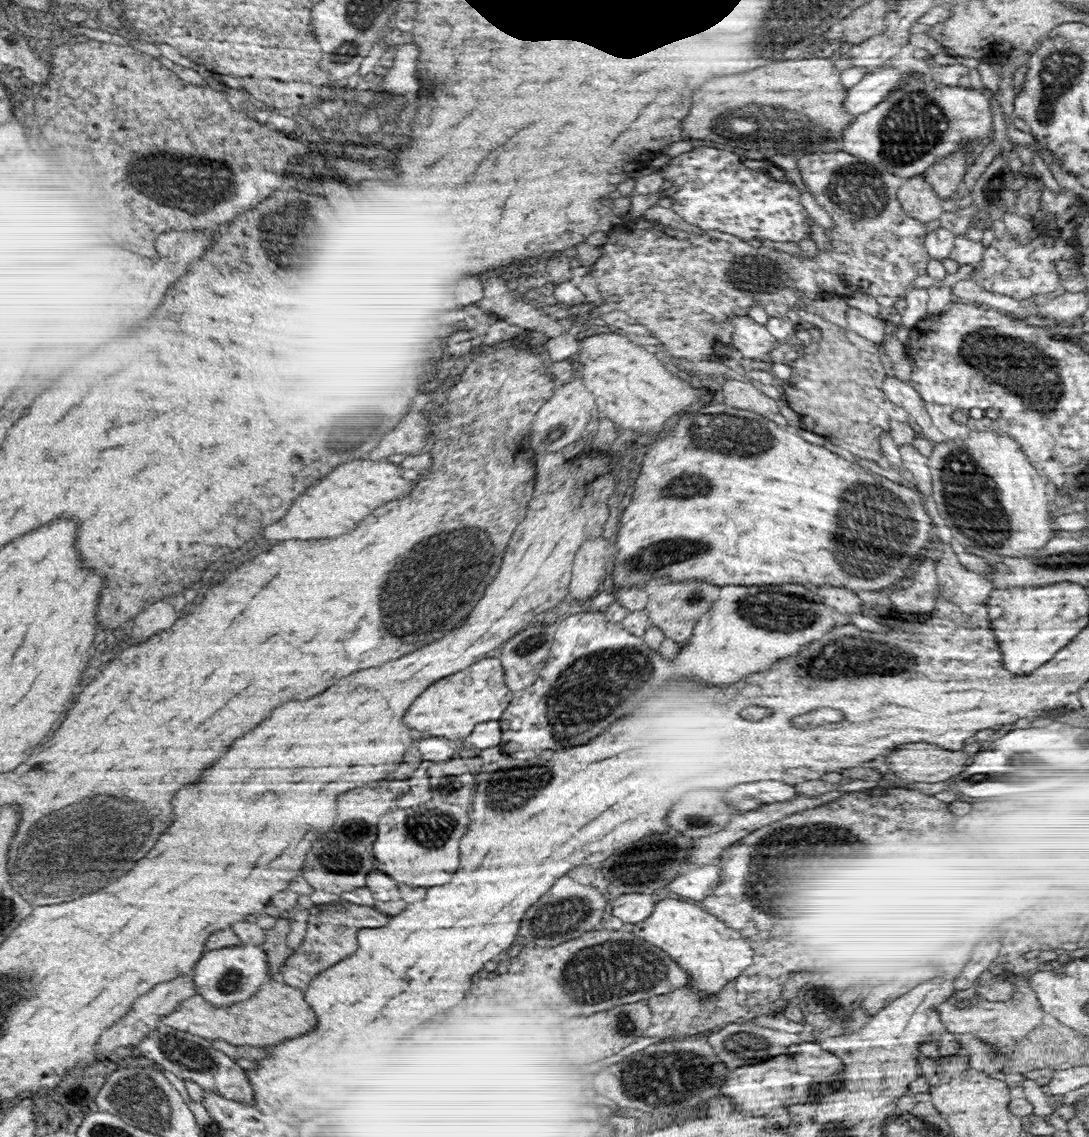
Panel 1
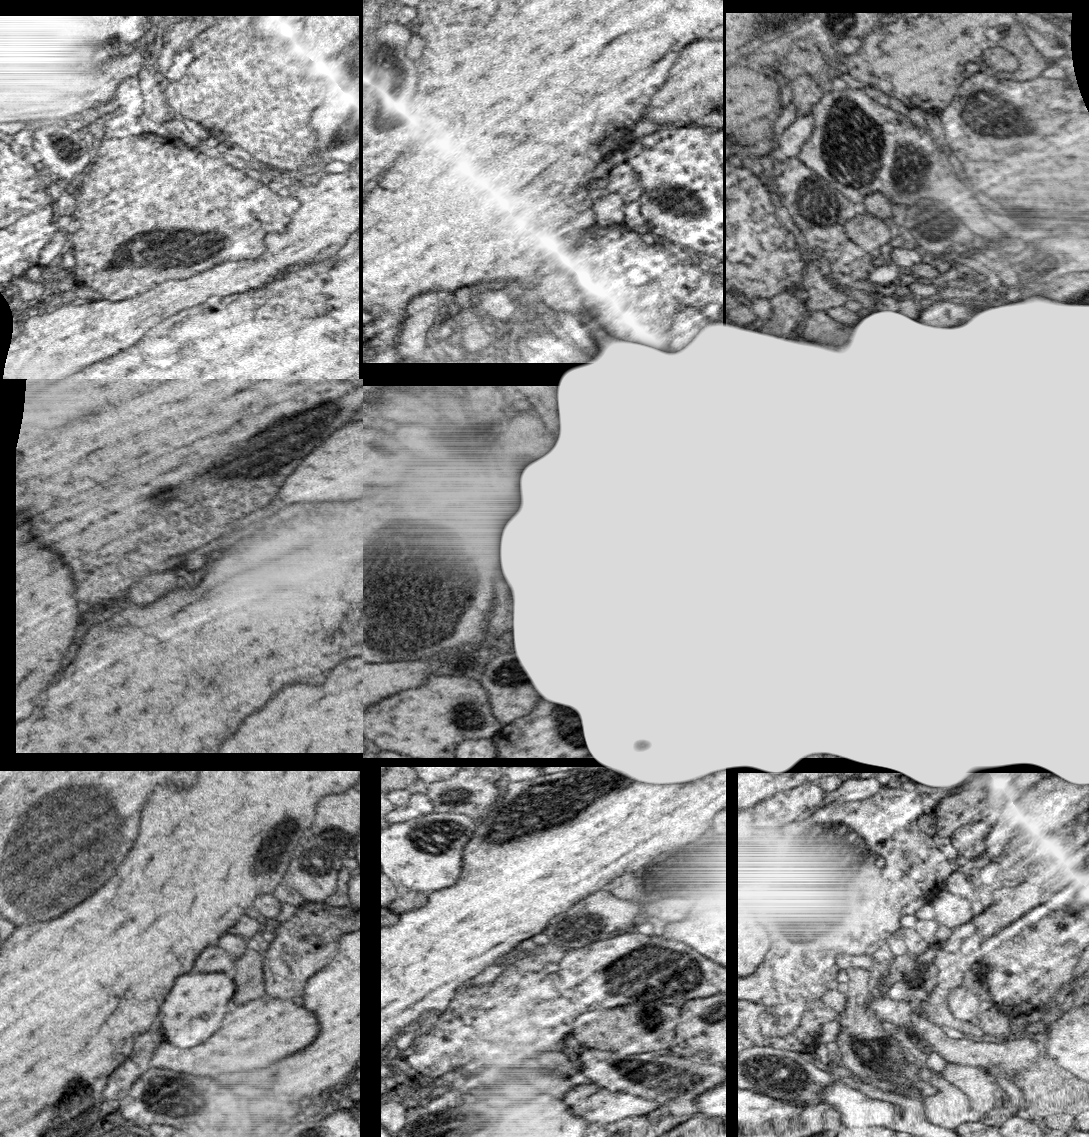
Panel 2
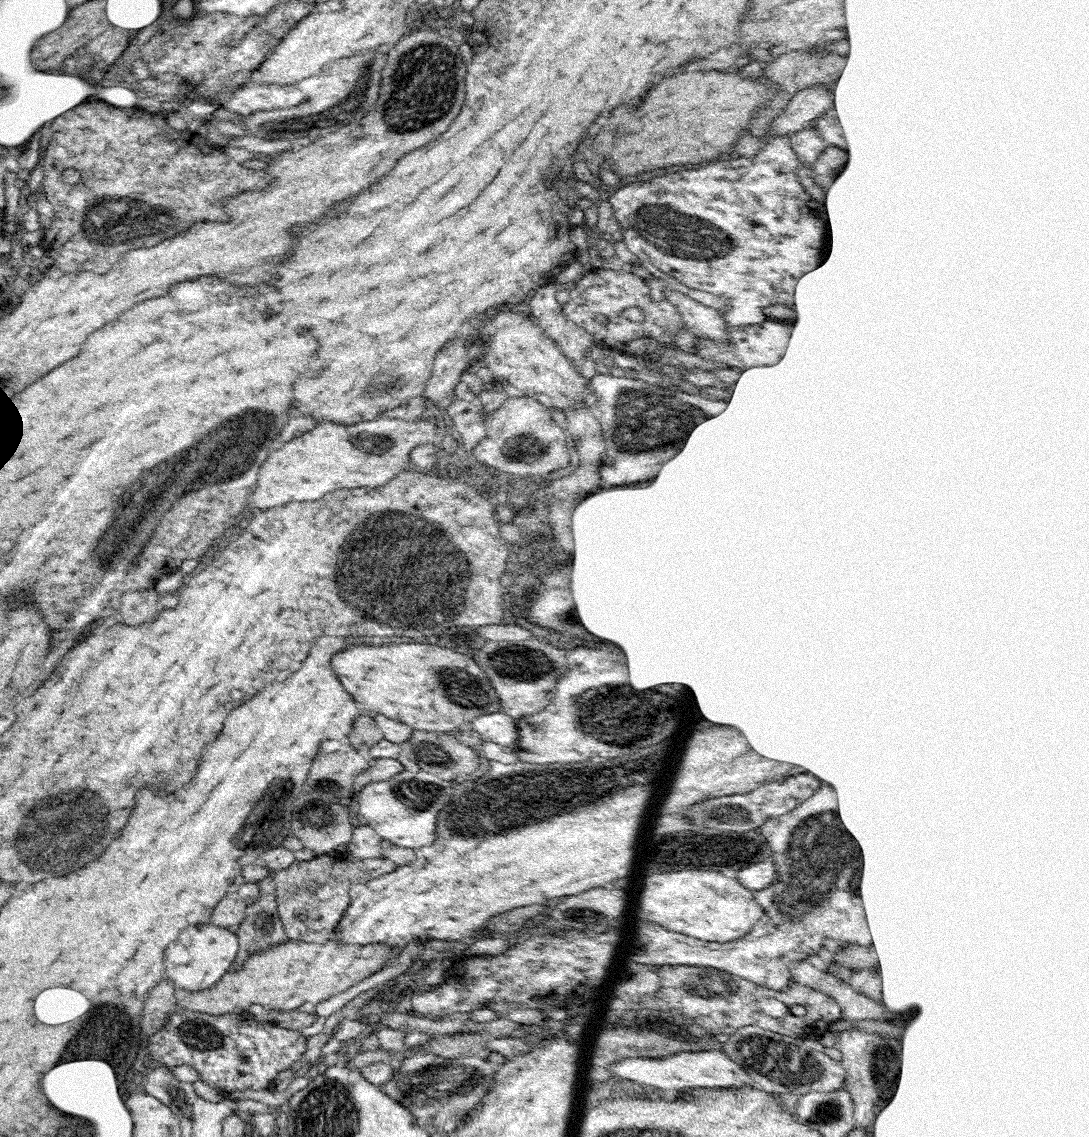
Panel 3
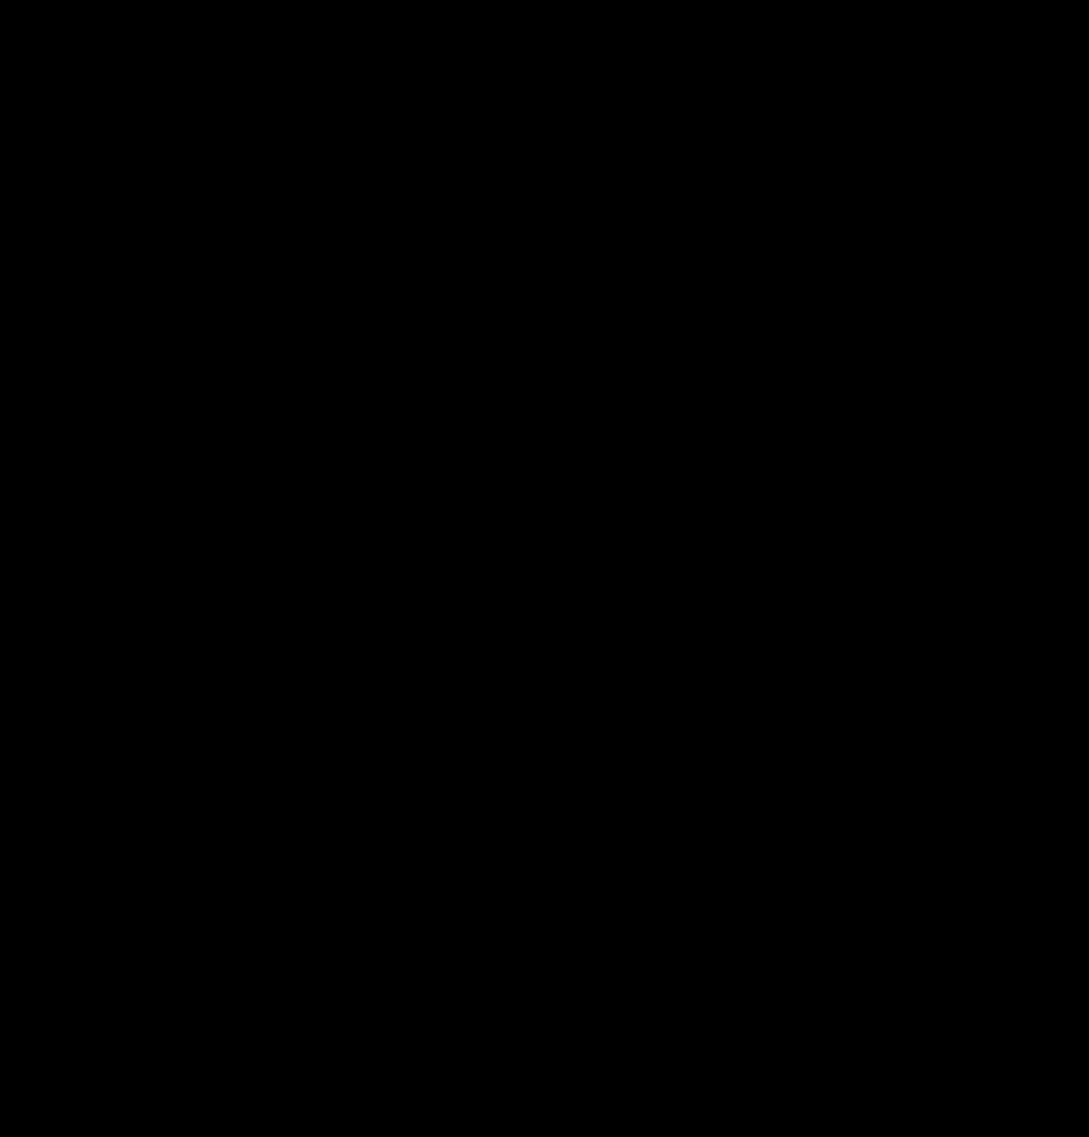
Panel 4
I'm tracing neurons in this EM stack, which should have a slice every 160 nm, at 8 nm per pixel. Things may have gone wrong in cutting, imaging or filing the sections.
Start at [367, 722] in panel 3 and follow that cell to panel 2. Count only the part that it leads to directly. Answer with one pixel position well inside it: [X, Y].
[401, 777]

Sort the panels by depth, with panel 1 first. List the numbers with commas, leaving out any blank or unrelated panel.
1, 2, 3

